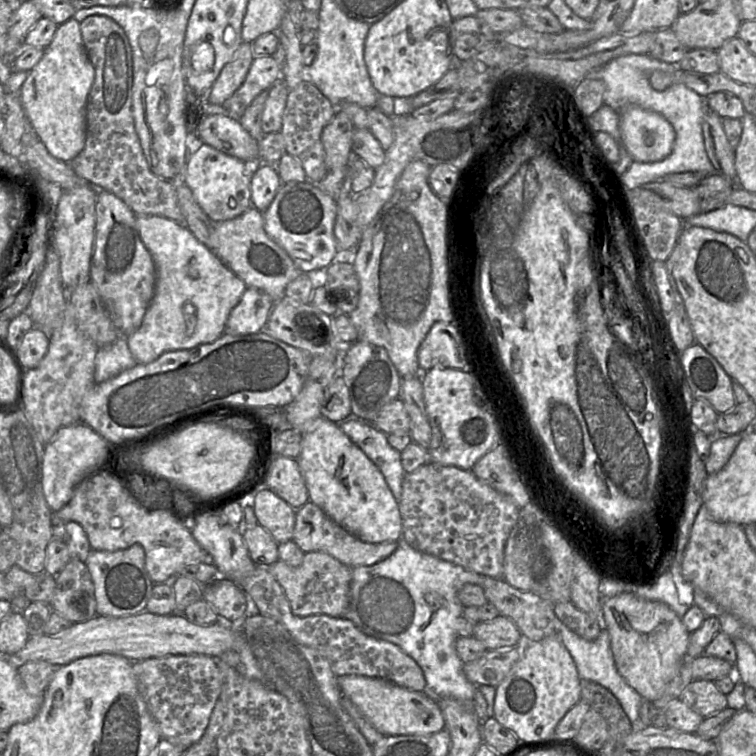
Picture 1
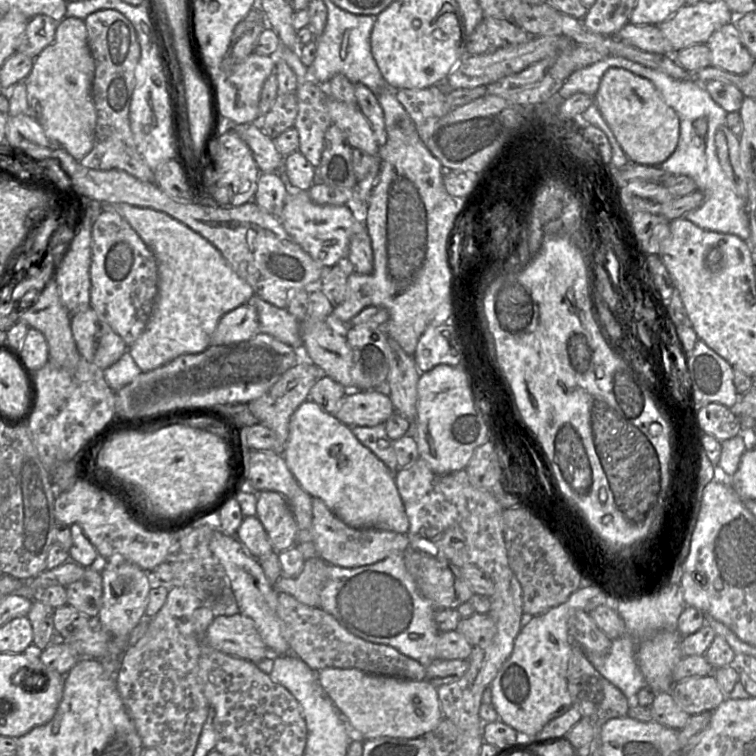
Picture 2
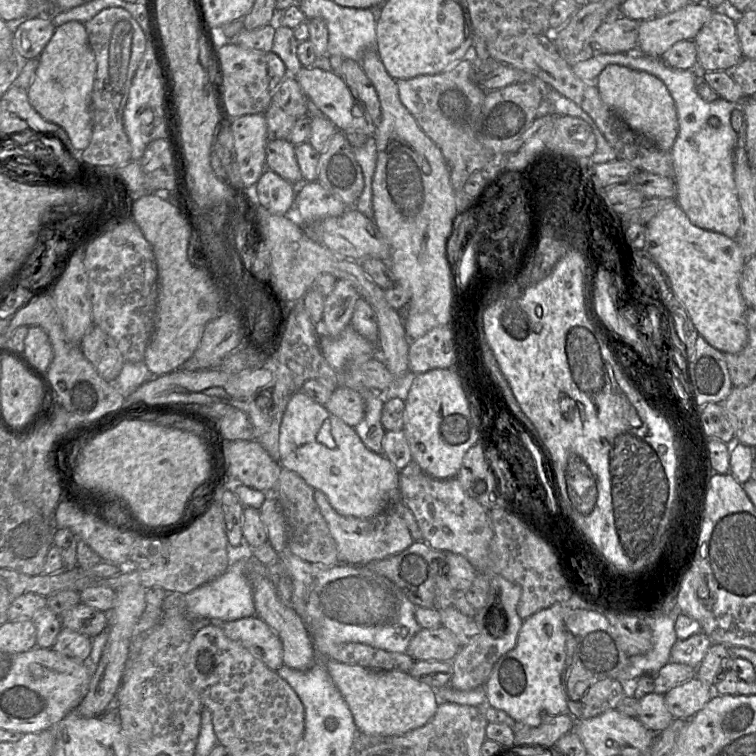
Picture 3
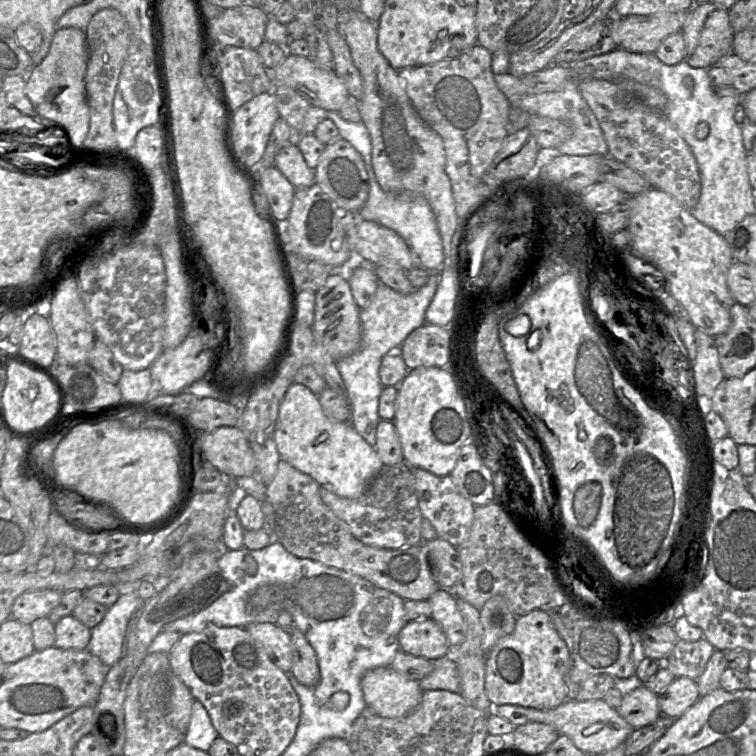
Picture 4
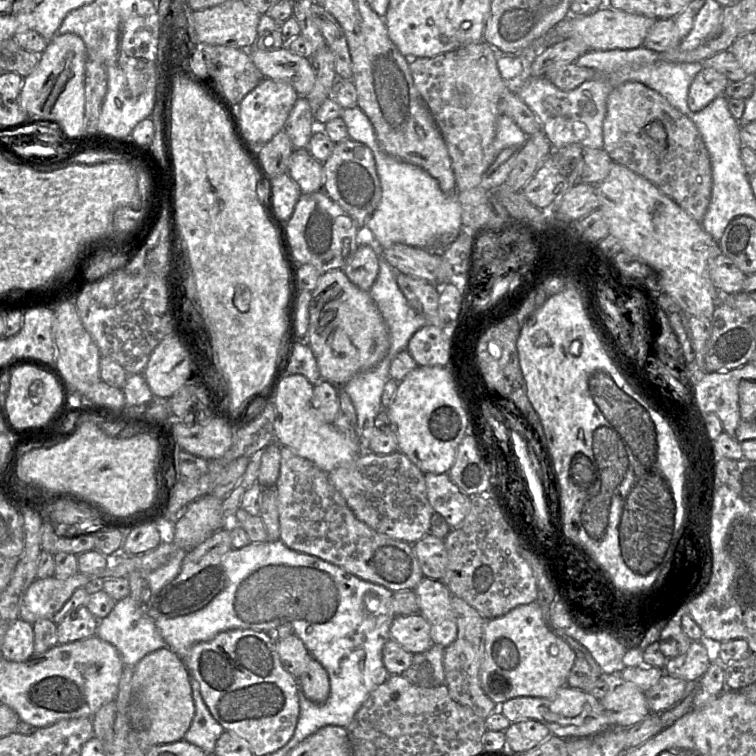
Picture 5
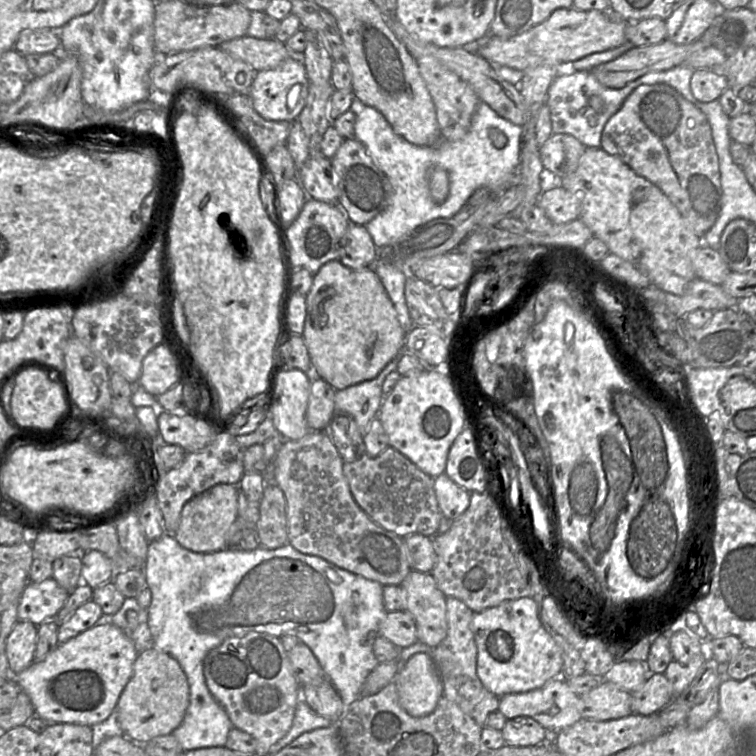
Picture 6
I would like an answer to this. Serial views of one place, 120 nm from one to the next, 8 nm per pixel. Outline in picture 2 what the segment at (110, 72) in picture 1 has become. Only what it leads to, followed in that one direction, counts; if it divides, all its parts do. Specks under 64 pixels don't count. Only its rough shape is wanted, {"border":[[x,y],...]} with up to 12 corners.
{"border":[[114,9],[84,22],[95,62],[93,148],[80,163],[154,182],[129,121],[141,56]]}

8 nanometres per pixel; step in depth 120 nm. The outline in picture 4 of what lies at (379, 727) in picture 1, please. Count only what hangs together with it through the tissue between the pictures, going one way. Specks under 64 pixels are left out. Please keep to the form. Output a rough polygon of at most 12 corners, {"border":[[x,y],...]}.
{"border":[[391,666],[367,671],[366,706],[403,717],[422,700],[419,681]]}

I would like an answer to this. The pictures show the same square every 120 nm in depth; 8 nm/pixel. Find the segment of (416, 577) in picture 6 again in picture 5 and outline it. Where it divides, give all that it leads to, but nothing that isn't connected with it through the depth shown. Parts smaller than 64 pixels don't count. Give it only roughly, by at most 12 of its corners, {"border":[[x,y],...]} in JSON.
{"border":[[424,577],[414,591],[434,643],[457,637],[452,593]]}

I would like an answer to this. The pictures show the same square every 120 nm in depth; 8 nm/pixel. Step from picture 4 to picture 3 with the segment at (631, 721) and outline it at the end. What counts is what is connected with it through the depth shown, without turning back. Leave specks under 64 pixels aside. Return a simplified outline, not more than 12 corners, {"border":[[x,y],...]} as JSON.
{"border":[[664,695],[639,700],[637,719],[650,731],[666,729],[674,718]]}

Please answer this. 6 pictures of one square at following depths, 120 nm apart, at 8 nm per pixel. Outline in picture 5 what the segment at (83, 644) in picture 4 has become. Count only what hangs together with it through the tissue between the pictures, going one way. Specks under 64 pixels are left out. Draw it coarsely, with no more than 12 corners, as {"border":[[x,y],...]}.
{"border":[[82,605],[57,624],[57,642],[96,634],[99,620]]}

